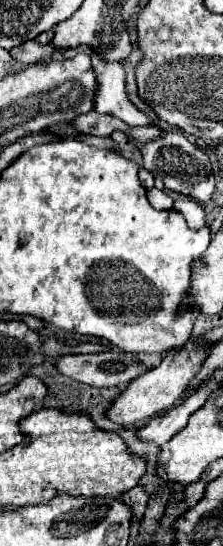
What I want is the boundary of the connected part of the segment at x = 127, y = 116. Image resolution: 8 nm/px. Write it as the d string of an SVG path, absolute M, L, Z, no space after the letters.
M98 55L92 59L92 69L98 79L94 109L98 113L110 113L122 119L130 127L146 127L154 125L150 117L146 117L126 93L126 75L124 67L118 63L104 63Z

